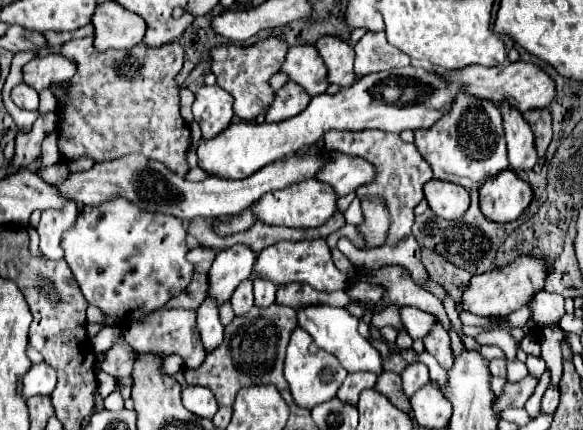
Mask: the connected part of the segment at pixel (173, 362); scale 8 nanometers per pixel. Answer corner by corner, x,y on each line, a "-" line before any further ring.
175,354
169,355
167,357
167,364
169,366
162,367
163,371
170,376
173,376
175,373
179,371
183,371
184,369
184,361
182,360
182,358
180,358
180,356

